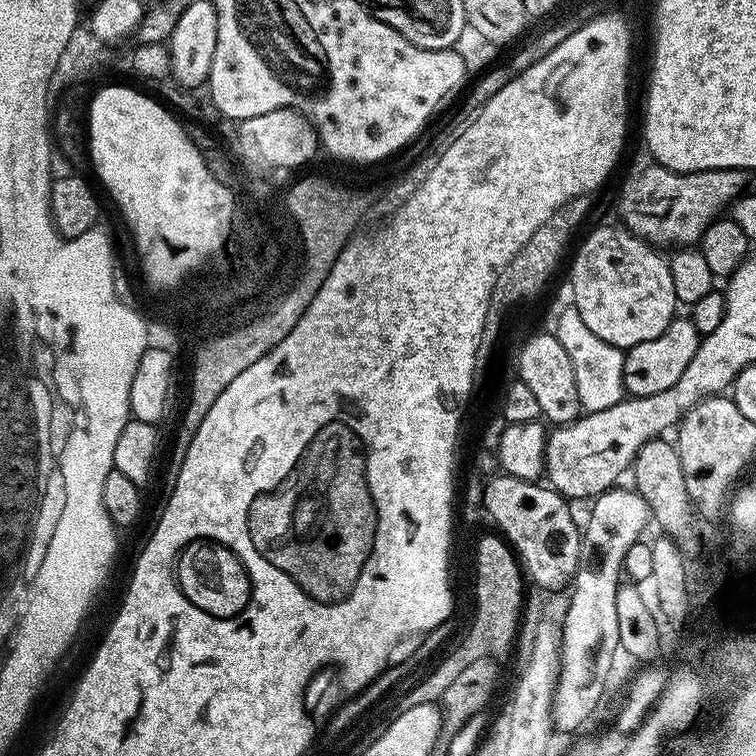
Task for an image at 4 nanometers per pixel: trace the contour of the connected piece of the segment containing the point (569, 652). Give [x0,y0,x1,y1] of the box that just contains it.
[552,486,650,733]

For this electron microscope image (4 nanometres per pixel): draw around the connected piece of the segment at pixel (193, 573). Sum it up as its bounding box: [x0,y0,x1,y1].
[172,536,256,624]

